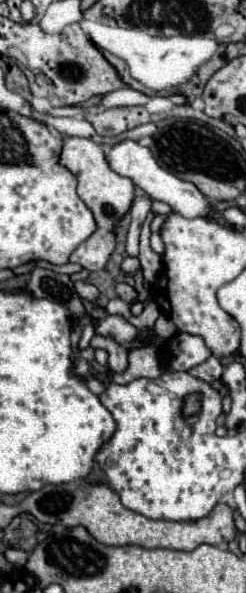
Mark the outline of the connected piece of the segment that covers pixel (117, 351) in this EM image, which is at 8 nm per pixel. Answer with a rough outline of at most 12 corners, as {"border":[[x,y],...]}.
{"border":[[95,335],[91,347],[99,345],[109,353],[109,369],[121,373],[127,369],[129,349],[113,339]]}

